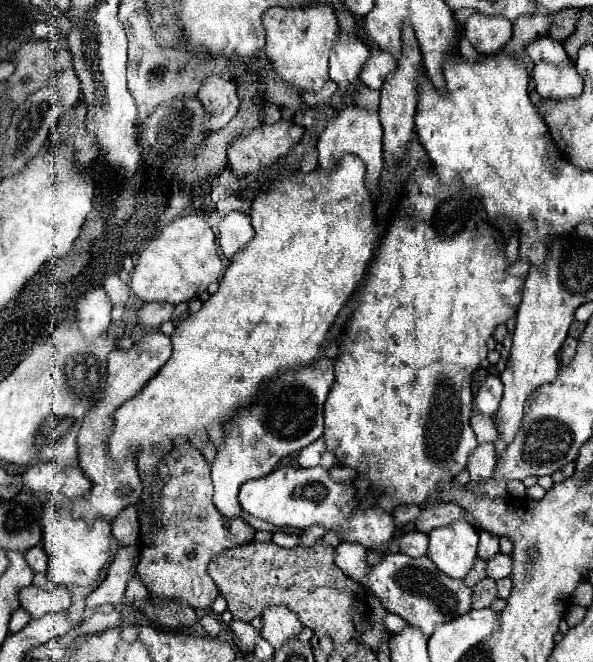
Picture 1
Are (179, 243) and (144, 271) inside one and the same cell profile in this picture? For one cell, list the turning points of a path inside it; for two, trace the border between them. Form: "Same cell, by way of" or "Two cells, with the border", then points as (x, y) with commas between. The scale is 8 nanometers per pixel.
Same cell, by way of (164, 259)

